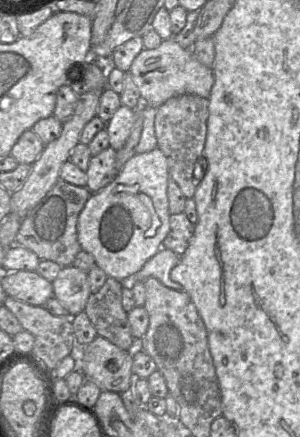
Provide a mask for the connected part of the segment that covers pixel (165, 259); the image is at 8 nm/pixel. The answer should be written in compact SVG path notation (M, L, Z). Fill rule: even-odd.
M162 247L153 257L151 257L130 281L120 281L124 287L132 289L133 283L145 281L149 277L158 279L163 285L176 290L184 291L183 287L173 281L170 276L171 270L179 263L179 255L172 250Z

